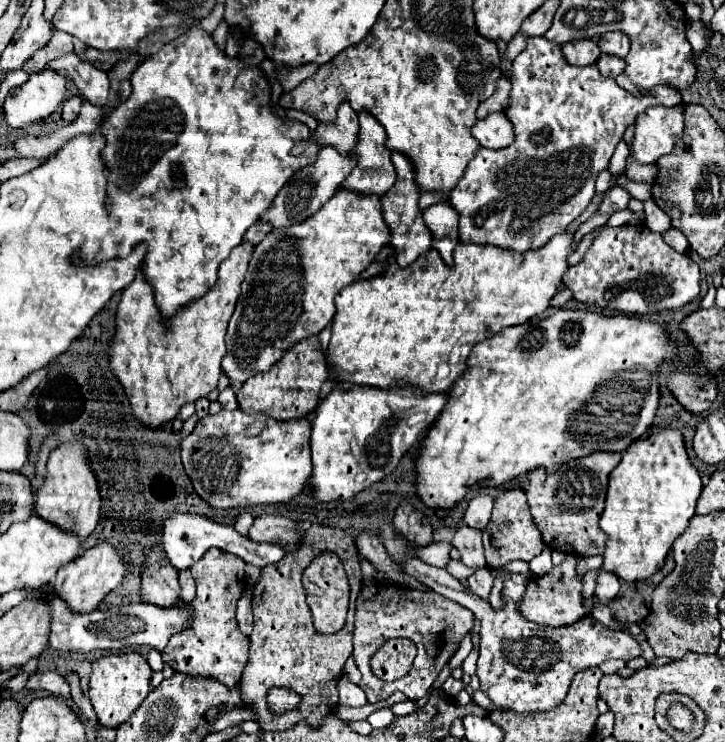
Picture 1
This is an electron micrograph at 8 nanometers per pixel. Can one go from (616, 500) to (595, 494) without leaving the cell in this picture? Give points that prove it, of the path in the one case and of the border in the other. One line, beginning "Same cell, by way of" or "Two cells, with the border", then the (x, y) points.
Two cells, with the border (603, 554), (605, 552), (607, 536), (601, 529), (600, 518), (605, 508), (608, 478), (611, 471), (621, 462), (622, 452)

